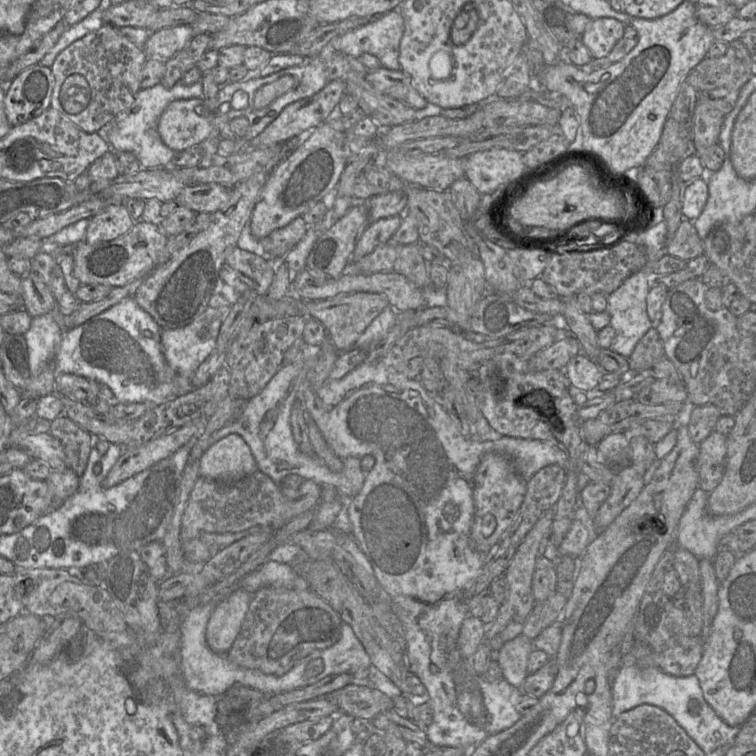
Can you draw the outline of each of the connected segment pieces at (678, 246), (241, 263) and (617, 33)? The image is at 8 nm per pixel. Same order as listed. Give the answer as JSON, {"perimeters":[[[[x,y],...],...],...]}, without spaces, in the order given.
{"perimeters":[[[[683,219],[673,238],[667,242],[665,252],[684,261],[704,254],[704,240],[697,233],[693,221]]],[[[235,246],[225,251],[225,264],[251,279],[254,283],[254,291],[258,296],[267,293],[274,277],[269,258]]],[[[614,18],[593,19],[580,36],[593,60],[605,59],[622,39],[626,25]]]]}

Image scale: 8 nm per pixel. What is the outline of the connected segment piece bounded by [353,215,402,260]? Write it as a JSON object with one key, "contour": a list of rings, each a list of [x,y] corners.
{"contour":[[[395,215],[370,222],[355,246],[353,260],[359,260],[378,246],[390,241],[399,228],[401,220],[401,216]]]}

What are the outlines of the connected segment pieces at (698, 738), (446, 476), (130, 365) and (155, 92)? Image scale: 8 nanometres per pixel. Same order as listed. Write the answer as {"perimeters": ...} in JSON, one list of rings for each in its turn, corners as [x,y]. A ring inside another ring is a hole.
{"perimeters":[[[[629,653],[622,656],[621,666],[611,685],[611,693],[614,719],[621,713],[642,704],[657,706],[669,713],[705,754],[733,743],[740,730],[738,726],[726,724],[709,706],[695,675],[675,677],[656,666],[639,667],[635,664],[635,658]]],[[[385,359],[376,363],[363,363],[339,380],[329,378],[319,388],[313,388],[308,373],[300,385],[297,393],[297,400],[299,403],[302,403],[303,407],[312,416],[325,441],[337,456],[342,459],[350,456],[362,459],[365,455],[372,455],[376,459],[374,467],[366,473],[361,491],[356,496],[348,498],[345,506],[348,519],[351,523],[351,535],[369,559],[377,581],[391,596],[392,611],[403,625],[406,639],[405,655],[408,669],[420,679],[427,689],[429,704],[433,710],[432,722],[425,728],[428,740],[436,747],[473,747],[479,745],[488,737],[508,729],[522,717],[522,714],[518,711],[518,704],[523,692],[521,689],[509,684],[504,678],[499,681],[488,681],[481,674],[478,674],[472,665],[472,658],[463,656],[458,645],[462,622],[469,615],[468,601],[463,599],[464,592],[481,574],[487,559],[487,555],[473,548],[470,537],[470,529],[475,510],[473,499],[474,474],[484,455],[488,453],[500,453],[507,456],[522,478],[528,481],[537,471],[550,464],[557,464],[565,469],[573,468],[574,466],[570,462],[567,453],[560,447],[539,439],[517,438],[503,435],[502,438],[495,441],[480,442],[467,438],[453,423],[438,398],[429,393],[423,387],[419,379],[407,378],[395,368],[388,366],[385,363]]],[[[134,297],[122,299],[119,303],[73,328],[65,326],[65,318],[66,316],[55,306],[48,313],[33,318],[30,328],[23,335],[28,346],[29,365],[33,377],[52,362],[55,374],[72,373],[104,384],[122,404],[133,402],[161,404],[193,389],[191,379],[176,372],[167,363],[161,344],[162,328],[137,304]]],[[[201,80],[191,85],[185,85],[179,81],[170,88],[159,83],[153,87],[141,89],[131,106],[99,129],[97,134],[110,145],[115,153],[127,151],[134,154],[144,169],[171,167],[171,161],[176,152],[162,142],[157,131],[157,122],[171,102],[190,98],[203,98]]]]}

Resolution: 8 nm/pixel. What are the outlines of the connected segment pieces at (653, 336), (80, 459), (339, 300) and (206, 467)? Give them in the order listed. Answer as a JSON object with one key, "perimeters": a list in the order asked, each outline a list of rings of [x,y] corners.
{"perimeters":[[[[652,327],[637,343],[628,358],[630,370],[635,373],[651,369],[665,355],[663,342],[655,327]]],[[[65,416],[50,421],[48,433],[61,442],[68,468],[81,476],[93,448],[91,446],[92,434]]],[[[378,293],[339,294],[325,300],[305,300],[302,316],[313,318],[323,324],[335,349],[346,351],[354,346],[369,324],[388,306],[386,296]]],[[[230,434],[213,444],[200,459],[200,474],[204,477],[234,482],[258,471],[258,466],[245,440]]]]}

